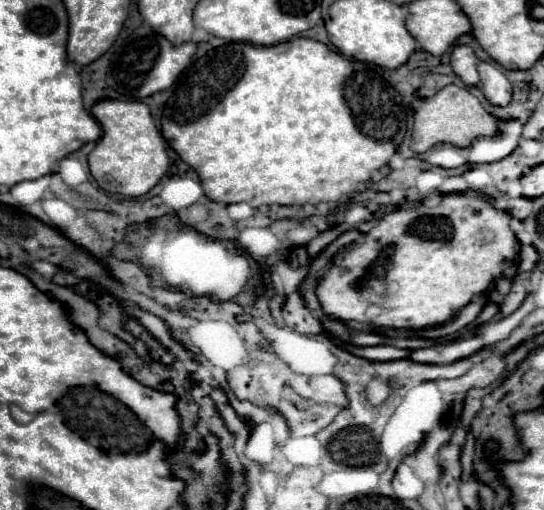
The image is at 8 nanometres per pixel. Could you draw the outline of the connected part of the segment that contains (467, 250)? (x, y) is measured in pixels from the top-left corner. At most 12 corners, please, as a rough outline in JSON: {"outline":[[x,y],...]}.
{"outline":[[472,195],[398,209],[316,287],[342,323],[452,319],[518,255]]}

